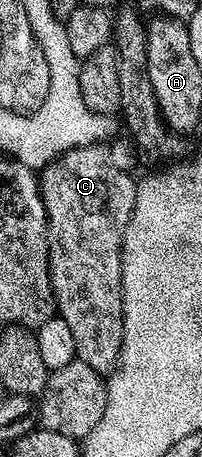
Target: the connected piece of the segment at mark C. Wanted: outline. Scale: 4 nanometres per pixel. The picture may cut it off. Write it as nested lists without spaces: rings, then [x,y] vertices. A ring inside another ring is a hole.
[[[100,144],[72,148],[39,169],[40,197],[48,215],[48,273],[56,310],[70,326],[79,360],[101,374],[115,369],[124,341],[120,247],[132,217],[137,181],[112,164]]]

